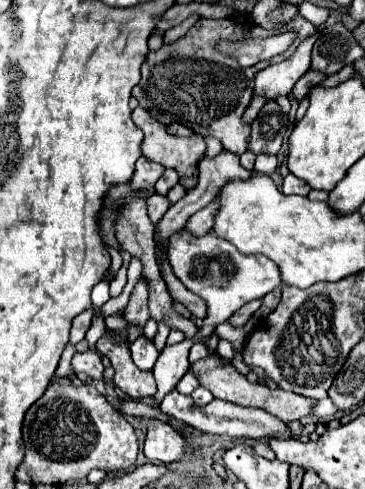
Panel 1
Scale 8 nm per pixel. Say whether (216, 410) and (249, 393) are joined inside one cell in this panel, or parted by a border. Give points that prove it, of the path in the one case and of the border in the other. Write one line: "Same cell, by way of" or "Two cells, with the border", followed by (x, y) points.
Two cells, with the border (215, 399), (220, 399), (243, 407), (261, 408), (266, 412), (272, 413), (274, 416), (276, 416), (276, 418), (283, 420), (288, 425)

